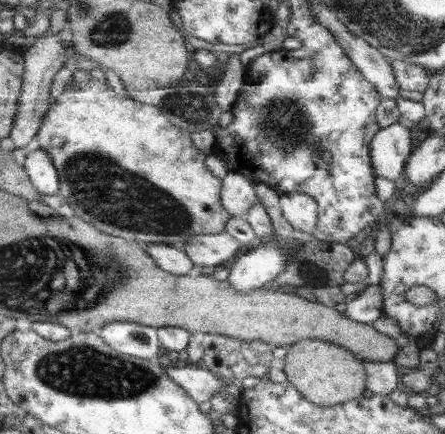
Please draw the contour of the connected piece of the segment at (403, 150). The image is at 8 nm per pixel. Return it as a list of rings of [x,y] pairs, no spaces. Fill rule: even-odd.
[[[400,120],[382,128],[372,139],[372,166],[376,174],[390,181],[400,181],[412,149],[410,123]]]

